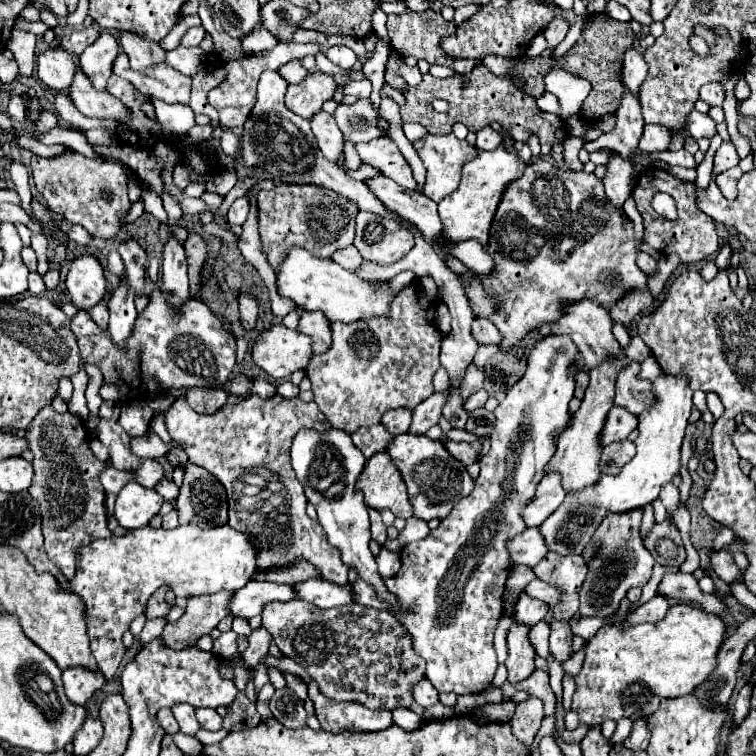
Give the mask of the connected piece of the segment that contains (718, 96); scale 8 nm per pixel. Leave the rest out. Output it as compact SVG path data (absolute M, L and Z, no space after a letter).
M705 84L701 88L701 100L705 100L711 106L721 106L725 100L725 90L721 84Z

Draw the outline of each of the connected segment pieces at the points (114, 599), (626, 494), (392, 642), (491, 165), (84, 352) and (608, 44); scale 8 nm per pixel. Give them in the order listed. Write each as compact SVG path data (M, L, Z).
M185 524L173 530L145 526L79 548L69 590L83 600L91 654L105 678L115 678L127 652L121 638L129 624L143 614L149 596L157 588L167 586L183 598L243 588L255 576L255 554L253 540L227 524L215 528Z
M661 374L653 380L653 404L647 412L637 416L637 432L639 436L633 440L637 446L635 458L621 468L617 476L601 474L597 484L591 488L583 488L579 492L567 492L565 502L539 526L543 532L543 540L549 552L555 554L583 554L583 548L591 542L593 532L599 528L601 520L609 514L623 514L645 504L653 502L659 496L663 484L671 482L675 474L679 474L681 442L685 438L685 428L689 424L689 412L693 408L693 390L689 388L689 380L683 374Z
M295 598L289 602L265 604L261 612L261 624L263 628L267 628L267 632L271 632L279 650L287 658L301 664L305 672L319 684L319 690L327 698L337 702L349 700L349 702L359 702L367 708L383 708L383 710L393 710L397 706L409 708L409 704L413 702L411 688L423 678L425 672L423 658L413 652L411 636L407 634L405 628L401 628L401 624L389 612L381 612L359 604L321 610L309 602Z
M501 144L499 148L491 152L479 152L479 156L463 166L459 188L443 198L439 202L439 216L443 220L443 236L447 236L451 242L463 242L463 240L477 240L479 244L487 246L489 242L489 228L495 216L495 210L499 206L499 200L507 188L507 184L519 180L526 164L515 154L507 152L507 148Z
M161 290L151 294L147 308L137 316L135 330L127 340L125 352L115 348L109 332L97 328L97 324L83 310L71 318L71 330L77 336L81 360L95 364L103 372L107 384L125 386L127 400L133 398L131 392L135 392L135 398L145 398L145 382L151 378L157 378L163 390L191 386L221 388L229 380L235 366L235 338L223 328L221 320L197 300L187 300L179 312L173 312Z
M593 14L587 18L581 38L565 54L563 70L571 72L575 76L583 76L593 84L591 94L587 96L587 100L581 106L585 120L593 120L593 118L599 120L601 116L615 112L619 108L621 94L623 94L623 88L619 82L619 72L621 72L621 64L623 64L623 54L633 44L633 40L635 40L635 34L627 26L627 22L617 22L603 14Z

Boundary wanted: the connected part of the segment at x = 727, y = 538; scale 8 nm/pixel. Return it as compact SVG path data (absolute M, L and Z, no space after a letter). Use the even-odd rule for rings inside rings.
M723 528L716 536L710 551L719 551L726 544L730 544L734 540L733 530Z

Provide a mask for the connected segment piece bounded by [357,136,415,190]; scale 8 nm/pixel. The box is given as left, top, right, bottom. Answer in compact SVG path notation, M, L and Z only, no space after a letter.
M381 136L367 144L359 144L357 152L365 164L377 168L383 176L391 178L393 182L401 184L407 190L415 188L411 168L391 138Z

